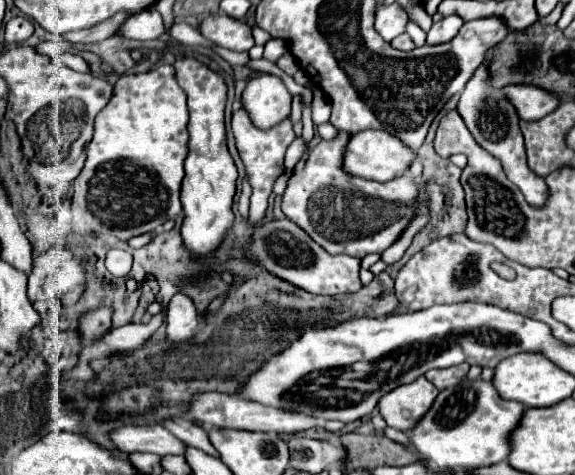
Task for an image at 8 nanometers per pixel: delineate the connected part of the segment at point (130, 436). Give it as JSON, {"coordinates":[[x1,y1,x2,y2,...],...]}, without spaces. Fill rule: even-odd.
{"coordinates":[[162,424,122,426,112,432,112,442,118,446,118,450,126,454,152,452,158,456,166,456,166,454,184,454,188,448,186,442,176,438]]}

